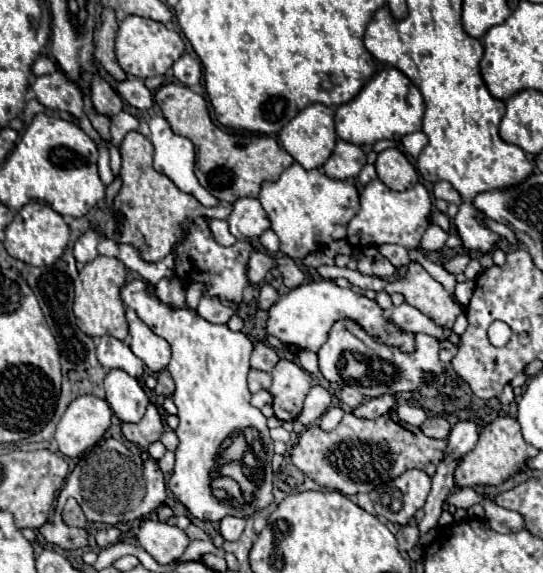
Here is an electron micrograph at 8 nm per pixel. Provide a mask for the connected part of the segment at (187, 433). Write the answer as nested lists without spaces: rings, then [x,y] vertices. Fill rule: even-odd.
[[[143,280],[125,284],[121,288],[121,300],[137,312],[141,322],[145,322],[171,346],[171,362],[167,370],[175,382],[175,392],[171,398],[179,410],[179,426],[175,430],[179,446],[175,452],[175,468],[169,478],[169,490],[197,520],[219,522],[225,516],[237,516],[233,506],[221,504],[211,494],[209,474],[215,466],[215,456],[223,440],[227,440],[239,428],[259,430],[263,444],[272,444],[273,449],[267,418],[249,404],[251,392],[247,388],[247,372],[253,350],[251,340],[243,332],[231,332],[223,324],[211,324],[191,310],[171,310],[163,306],[155,298],[153,286]]]

